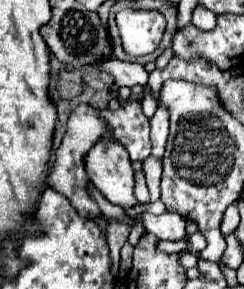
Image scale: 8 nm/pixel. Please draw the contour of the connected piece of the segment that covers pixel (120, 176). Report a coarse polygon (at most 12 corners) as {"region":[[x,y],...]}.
{"region":[[99,141],[85,159],[97,191],[127,217],[166,212],[140,204],[133,167],[119,143]]}

